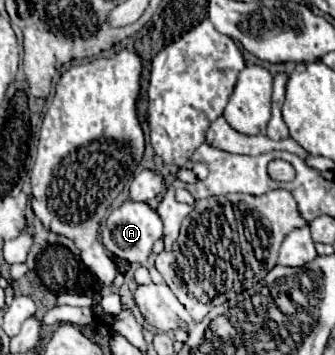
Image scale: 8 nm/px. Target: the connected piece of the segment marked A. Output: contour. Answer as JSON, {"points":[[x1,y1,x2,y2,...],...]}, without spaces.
{"points":[[127,199,121,207,117,207,109,213,101,235,103,235,103,245,109,253,113,253,115,257,125,259,129,263,143,263,149,257,153,243,157,239,161,239,163,225,161,225,157,211,151,209,147,203,137,203,133,199]]}

